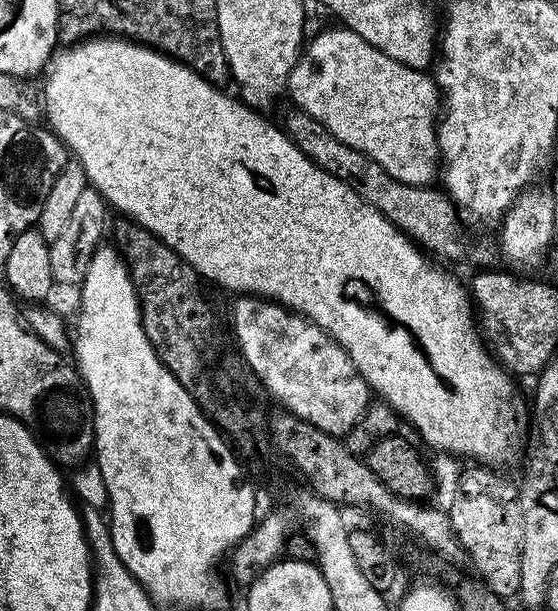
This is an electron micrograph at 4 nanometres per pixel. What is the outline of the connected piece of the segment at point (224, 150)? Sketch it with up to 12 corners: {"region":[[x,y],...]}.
{"region":[[88,38],[50,131],[204,281],[492,470],[468,285],[206,75]]}

